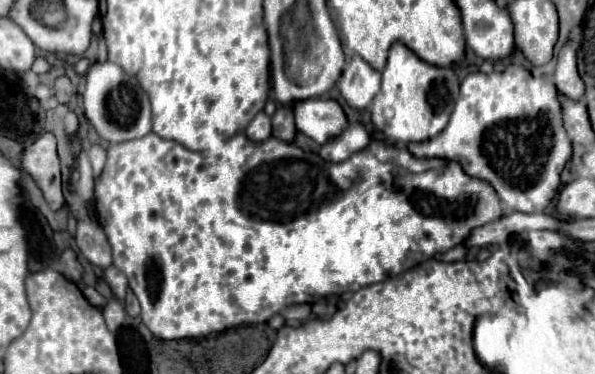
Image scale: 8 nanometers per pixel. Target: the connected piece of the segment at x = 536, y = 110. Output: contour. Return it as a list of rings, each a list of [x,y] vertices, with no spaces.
[[[512,63],[512,65],[508,65],[502,73],[490,73],[490,75],[480,73],[480,71],[478,71],[478,73],[470,73],[470,75],[460,83],[460,97],[458,97],[458,101],[456,101],[454,113],[452,113],[452,117],[450,117],[446,129],[444,129],[440,135],[436,135],[434,139],[408,145],[408,149],[410,149],[410,153],[412,153],[414,157],[442,157],[442,159],[458,161],[458,163],[462,165],[462,169],[464,169],[468,175],[490,181],[490,185],[496,189],[500,201],[502,201],[504,205],[508,205],[510,209],[520,211],[520,213],[540,213],[540,211],[544,211],[544,209],[550,205],[550,201],[554,199],[554,195],[556,195],[556,191],[558,191],[558,187],[560,187],[560,173],[562,173],[564,165],[568,163],[568,159],[572,157],[572,141],[568,139],[568,135],[566,135],[566,131],[564,131],[564,121],[562,121],[562,111],[560,111],[560,99],[556,99],[556,95],[558,95],[558,89],[556,89],[556,85],[554,85],[548,77],[534,77],[534,75],[532,75],[526,67],[522,67],[522,65],[514,65],[514,63]]]

